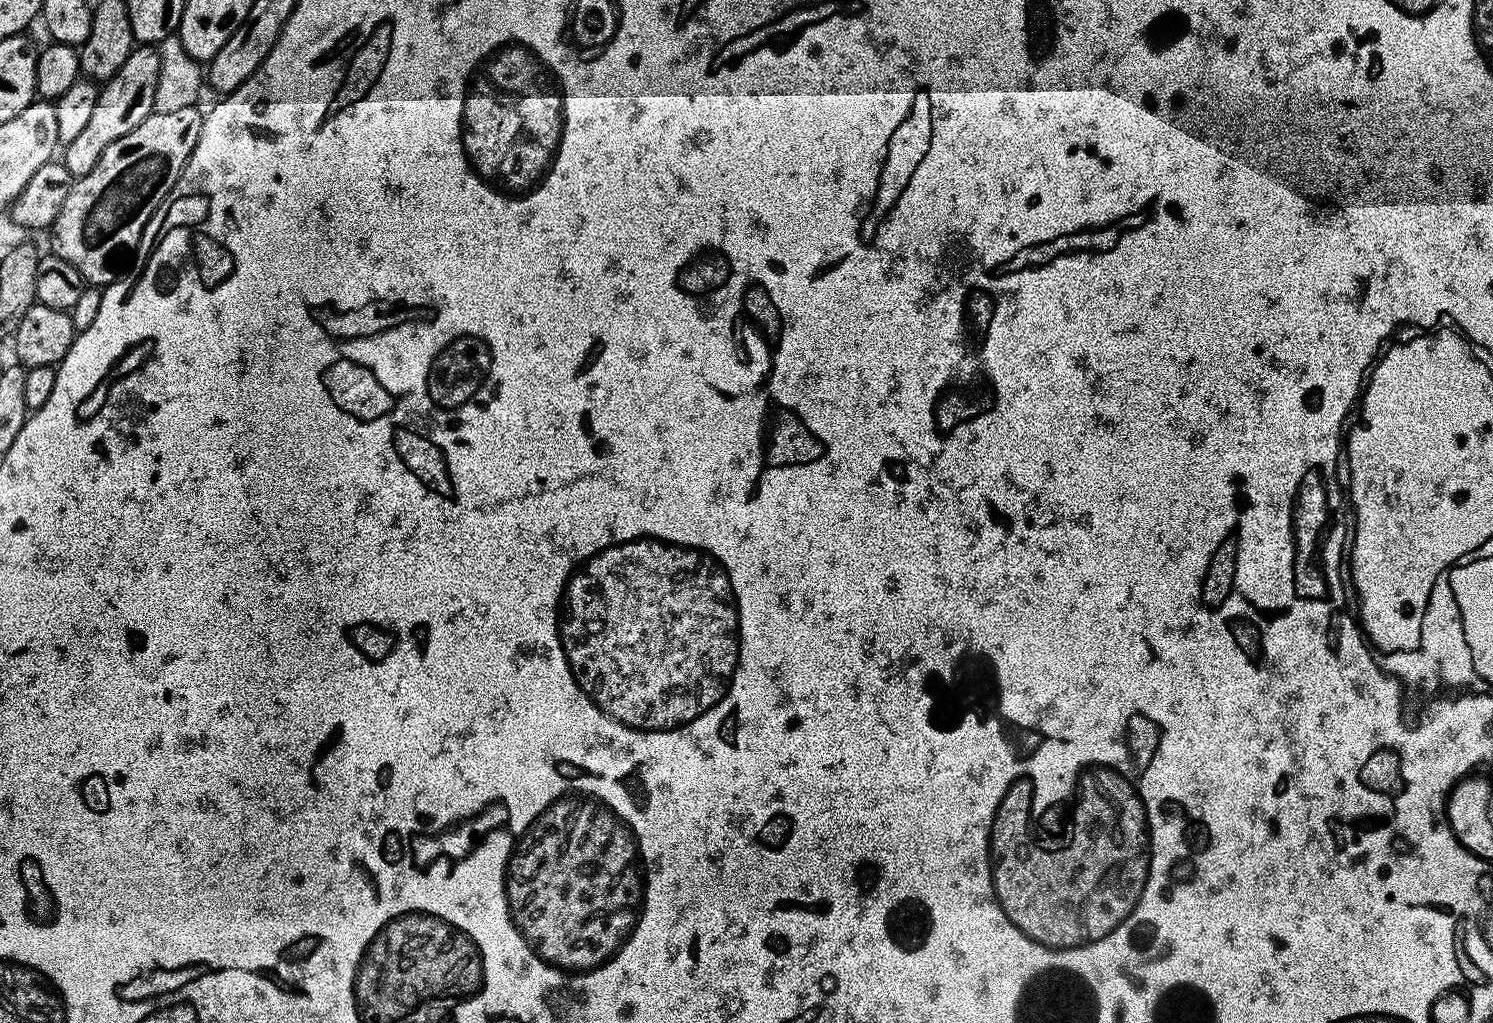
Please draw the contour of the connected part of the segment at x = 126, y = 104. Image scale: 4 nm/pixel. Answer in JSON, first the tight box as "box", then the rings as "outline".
{"box":[62,46,160,178],"outline":[[[136,46],[123,62],[121,68],[96,93],[94,114],[90,114],[89,124],[78,133],[74,142],[63,145],[62,163],[73,178],[90,174],[94,166],[102,158],[102,150],[110,146],[110,142],[118,142],[122,134],[130,134],[134,126],[142,126],[142,122],[154,111],[154,90],[158,90],[158,70],[160,54],[152,46]]]}

